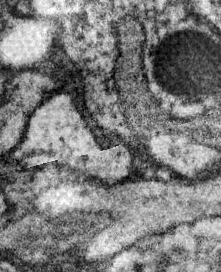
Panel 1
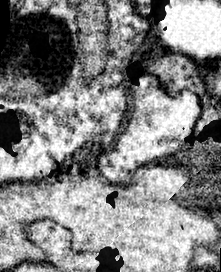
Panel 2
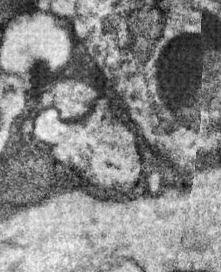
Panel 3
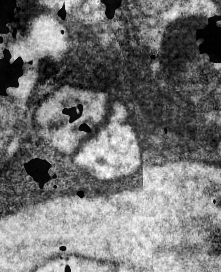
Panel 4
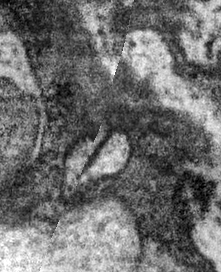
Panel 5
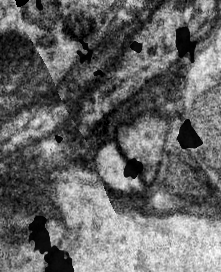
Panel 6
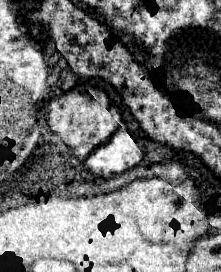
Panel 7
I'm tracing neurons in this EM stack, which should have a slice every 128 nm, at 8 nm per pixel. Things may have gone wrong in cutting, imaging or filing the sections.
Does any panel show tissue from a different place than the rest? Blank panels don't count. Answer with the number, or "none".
none

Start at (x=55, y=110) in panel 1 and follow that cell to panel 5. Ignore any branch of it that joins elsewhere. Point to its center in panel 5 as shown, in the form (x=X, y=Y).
(x=114, y=155)

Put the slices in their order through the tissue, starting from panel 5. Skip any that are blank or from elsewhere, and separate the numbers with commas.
5, 6, 7, 4, 3, 2, 1

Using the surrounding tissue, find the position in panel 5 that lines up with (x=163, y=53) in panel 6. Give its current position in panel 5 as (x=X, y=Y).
(x=59, y=49)

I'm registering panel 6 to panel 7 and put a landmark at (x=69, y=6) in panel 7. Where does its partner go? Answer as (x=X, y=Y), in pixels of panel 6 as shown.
(x=150, y=28)

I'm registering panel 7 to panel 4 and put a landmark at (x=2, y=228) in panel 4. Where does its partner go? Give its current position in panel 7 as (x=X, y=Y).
(x=7, y=225)

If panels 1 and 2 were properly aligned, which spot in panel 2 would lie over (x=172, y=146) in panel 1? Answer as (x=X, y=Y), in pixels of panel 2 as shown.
(x=69, y=141)

